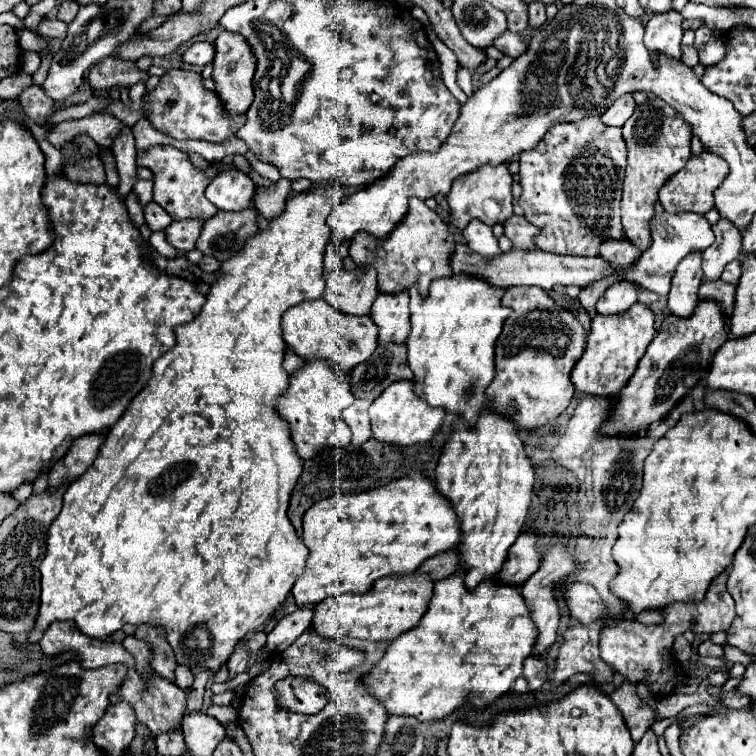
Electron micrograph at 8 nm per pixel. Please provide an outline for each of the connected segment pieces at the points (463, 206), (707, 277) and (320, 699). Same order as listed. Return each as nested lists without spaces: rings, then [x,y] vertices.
[[[506,164],[500,166],[482,166],[478,172],[462,176],[452,184],[448,194],[450,204],[450,222],[456,228],[466,228],[466,224],[474,218],[482,220],[488,226],[502,224],[512,214],[512,174]]]
[[[718,220],[718,224],[712,226],[712,232],[716,236],[716,240],[712,246],[708,246],[702,252],[704,282],[718,280],[722,276],[724,266],[728,262],[736,260],[740,256],[740,248],[742,248],[742,236],[730,222]]]
[[[288,676],[274,686],[280,708],[290,708],[290,712],[316,714],[328,702],[328,692],[314,680],[302,680],[298,676]]]

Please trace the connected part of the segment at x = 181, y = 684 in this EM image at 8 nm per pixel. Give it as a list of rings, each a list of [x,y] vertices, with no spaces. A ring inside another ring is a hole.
[[[178,666],[176,668],[176,686],[178,688],[182,688],[182,690],[188,690],[190,686],[192,686],[192,680],[194,680],[194,676],[192,676],[192,672],[188,670],[188,668],[184,668],[184,666]]]

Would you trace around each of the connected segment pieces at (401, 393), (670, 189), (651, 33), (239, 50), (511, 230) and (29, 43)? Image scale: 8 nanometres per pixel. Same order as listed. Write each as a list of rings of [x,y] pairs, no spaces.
[[[400,380],[388,386],[368,408],[370,422],[372,422],[372,438],[386,444],[398,444],[398,446],[412,446],[412,444],[424,444],[428,442],[440,422],[444,420],[446,412],[442,408],[430,408],[420,396],[414,394],[414,384],[410,380]]]
[[[702,152],[700,156],[692,156],[686,166],[674,174],[660,190],[660,204],[666,212],[670,214],[680,214],[680,212],[696,212],[696,214],[706,214],[708,210],[714,208],[714,190],[722,184],[722,180],[728,176],[728,164],[714,152]]]
[[[672,10],[664,14],[654,14],[646,24],[644,44],[652,52],[654,64],[660,56],[668,56],[674,60],[682,58],[682,16]]]
[[[228,30],[220,32],[220,36],[214,42],[214,48],[216,48],[214,62],[212,62],[212,68],[214,68],[212,80],[216,84],[214,92],[222,100],[226,112],[244,114],[254,100],[254,90],[252,90],[252,76],[254,76],[254,68],[256,68],[254,54],[250,52],[250,46],[246,44],[246,40],[240,34],[232,34]]]
[[[510,216],[504,224],[504,234],[512,240],[514,248],[520,250],[534,250],[534,238],[538,236],[538,228],[532,226],[530,222],[526,222],[526,218],[522,216]]]
[[[20,30],[18,34],[20,34],[22,50],[26,50],[26,52],[34,50],[34,52],[42,54],[48,48],[48,40],[42,38],[42,36],[38,36],[38,34],[34,34],[34,32],[30,32],[30,30]]]

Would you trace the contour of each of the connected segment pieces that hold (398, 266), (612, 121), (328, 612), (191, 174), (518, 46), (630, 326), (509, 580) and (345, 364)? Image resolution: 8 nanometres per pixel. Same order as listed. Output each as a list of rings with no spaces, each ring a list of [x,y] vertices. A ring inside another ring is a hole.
[[[410,198],[410,210],[404,220],[394,228],[386,240],[370,240],[366,232],[358,232],[350,244],[350,258],[356,266],[372,266],[378,272],[378,292],[382,294],[400,294],[410,290],[414,284],[420,284],[422,272],[418,270],[420,258],[430,258],[432,270],[430,280],[452,276],[450,256],[454,254],[456,242],[448,230],[448,224],[432,212],[422,200]]]
[[[626,94],[618,98],[604,114],[600,114],[600,120],[606,126],[624,126],[624,122],[634,114],[634,108],[636,108],[636,102],[632,94]]]
[[[406,574],[406,576],[388,576],[380,578],[374,588],[366,594],[342,594],[336,598],[326,598],[314,606],[312,628],[322,638],[360,638],[360,640],[394,640],[402,632],[418,626],[420,616],[426,614],[428,602],[432,596],[432,580],[426,574]]]
[[[152,146],[144,152],[138,150],[136,152],[136,166],[148,168],[152,172],[154,190],[160,190],[160,192],[154,192],[154,202],[160,204],[172,216],[172,220],[184,220],[184,218],[208,220],[214,212],[218,212],[214,208],[214,204],[210,204],[210,200],[204,198],[206,184],[210,184],[210,180],[218,174],[218,166],[200,170],[190,162],[186,152],[180,152],[174,146]]]
[[[510,30],[504,32],[498,40],[494,40],[494,46],[500,52],[504,52],[506,56],[512,56],[512,58],[522,56],[522,52],[526,52],[526,48],[528,48],[524,38],[520,34],[516,34],[516,32],[510,32]]]
[[[636,302],[624,314],[616,314],[616,316],[596,314],[592,318],[592,328],[588,334],[586,350],[570,374],[572,384],[576,386],[576,390],[580,394],[616,398],[618,392],[626,386],[626,382],[634,374],[640,358],[644,356],[644,352],[654,336],[656,336],[654,314],[650,312],[648,306],[644,306],[640,302]]]
[[[522,532],[508,552],[504,568],[498,572],[496,582],[506,586],[522,586],[540,568],[540,556],[536,552],[536,542],[540,536],[536,532]]]
[[[324,298],[300,302],[282,316],[282,336],[288,348],[302,360],[328,360],[338,374],[350,374],[354,366],[366,362],[378,346],[378,328],[370,316],[350,316],[336,312]]]

